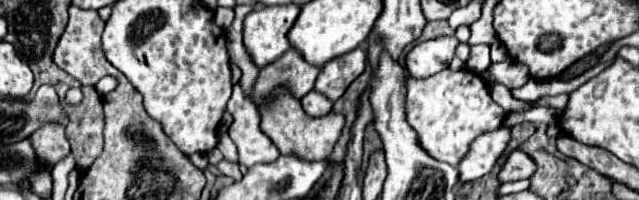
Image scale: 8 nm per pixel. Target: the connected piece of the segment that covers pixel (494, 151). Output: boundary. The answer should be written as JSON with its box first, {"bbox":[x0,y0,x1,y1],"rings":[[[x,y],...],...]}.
{"bbox":[458,125,510,183],"rings":[[[506,125],[494,129],[486,135],[478,135],[470,143],[470,149],[464,155],[464,159],[458,163],[460,183],[470,183],[470,181],[476,181],[476,179],[484,177],[486,173],[490,173],[494,163],[498,161],[498,157],[504,153],[508,141],[510,141],[510,127],[506,127]]]}

